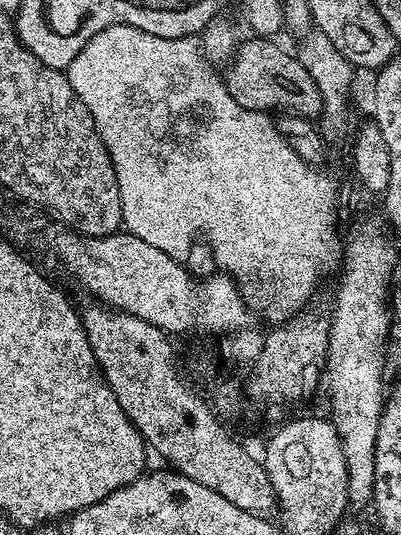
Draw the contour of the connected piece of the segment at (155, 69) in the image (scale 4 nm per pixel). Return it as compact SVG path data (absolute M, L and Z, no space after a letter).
M114 24L95 35L65 71L77 98L85 102L101 134L101 142L105 142L105 150L109 150L109 158L113 162L121 190L121 214L126 231L141 238L141 242L149 242L149 246L157 246L157 250L165 250L169 258L180 262L186 259L192 244L196 243L198 236L195 235L200 232L203 235L200 237L212 250L216 265L238 284L248 305L259 303L263 307L268 325L284 324L312 303L310 300L315 287L322 282L323 276L330 274L334 264L336 267L337 253L341 248L341 236L339 240L339 232L335 229L335 215L339 212L339 188L333 177L326 176L323 170L297 158L293 146L289 146L287 139L279 132L276 121L268 113L245 110L245 106L234 100L220 73L218 76L215 73L218 71L203 57L203 49L196 37L157 38L157 34L145 34L145 30L137 30L133 26Z

